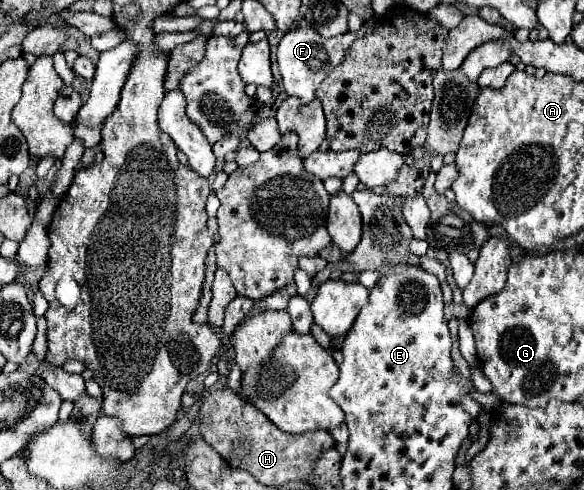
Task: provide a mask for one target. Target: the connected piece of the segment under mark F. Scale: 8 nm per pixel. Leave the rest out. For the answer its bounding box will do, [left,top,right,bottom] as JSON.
[277,27,357,105]

